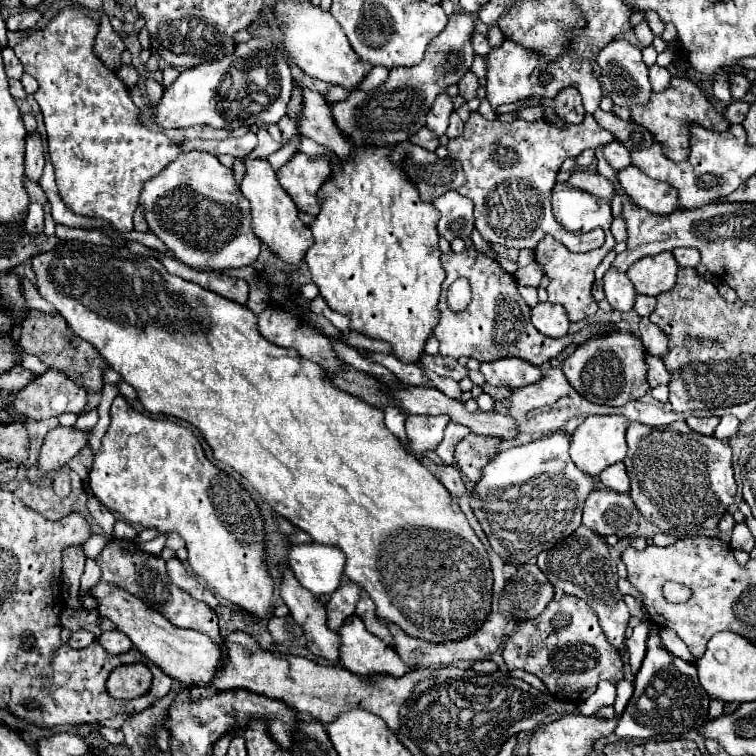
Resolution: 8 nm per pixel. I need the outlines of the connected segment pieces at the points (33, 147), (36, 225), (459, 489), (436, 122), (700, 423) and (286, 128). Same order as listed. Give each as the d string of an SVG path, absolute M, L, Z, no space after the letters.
M29 133L25 139L25 175L33 181L39 181L43 173L43 147L41 147L41 137L39 133Z
M37 203L29 205L29 215L25 221L25 231L29 235L39 235L43 233L43 207Z
M437 465L435 467L435 475L439 475L439 481L445 485L445 489L453 495L453 497L461 497L461 495L467 495L467 489L461 481L461 475L455 467L449 467L449 465Z
M443 93L441 97L437 97L437 101L433 103L433 109L429 109L429 113L427 113L427 127L431 131L435 131L439 137L445 135L445 131L449 127L449 113L451 111L453 111L453 103Z
M689 417L689 419L687 419L687 425L689 425L693 431L697 431L697 433L713 435L713 433L715 433L715 427L719 425L719 417L705 417L705 419Z
M283 116L278 122L278 126L285 142L297 135L297 127L288 116Z

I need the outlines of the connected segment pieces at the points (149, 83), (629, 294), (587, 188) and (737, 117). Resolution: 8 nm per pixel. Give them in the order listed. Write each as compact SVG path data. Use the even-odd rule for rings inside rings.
M147 79L147 81L145 81L145 87L147 87L149 101L151 101L151 103L159 103L159 99L161 99L161 95L163 95L163 87L161 87L155 79Z
M609 267L607 273L603 275L603 289L605 289L605 299L613 309L621 313L633 309L637 293L625 271L617 267Z
M587 169L587 171L575 171L571 177L569 177L569 185L575 187L575 189L581 189L597 199L603 199L603 201L613 201L617 189L613 185L613 181L609 181L607 177L599 175L597 171L593 169Z
M733 101L733 103L729 103L729 105L723 109L723 117L725 117L731 125L743 123L747 109L749 109L749 103L745 103L745 101Z

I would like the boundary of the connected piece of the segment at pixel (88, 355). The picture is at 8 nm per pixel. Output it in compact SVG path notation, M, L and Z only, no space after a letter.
M31 309L27 319L23 321L23 335L21 335L19 345L23 347L23 351L35 353L47 367L67 373L81 387L93 389L93 391L103 387L101 369L105 367L105 361L99 357L99 353L87 341L81 341L75 333L71 333L71 329L67 327L67 323L63 321L61 315L51 317L49 313Z

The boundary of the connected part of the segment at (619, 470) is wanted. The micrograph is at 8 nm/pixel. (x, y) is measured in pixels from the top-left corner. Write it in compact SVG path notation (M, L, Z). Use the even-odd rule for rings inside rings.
M615 463L615 465L609 465L601 475L599 475L599 481L607 487L607 489L613 489L617 493L627 493L629 491L629 477L625 473L625 465L623 463Z

